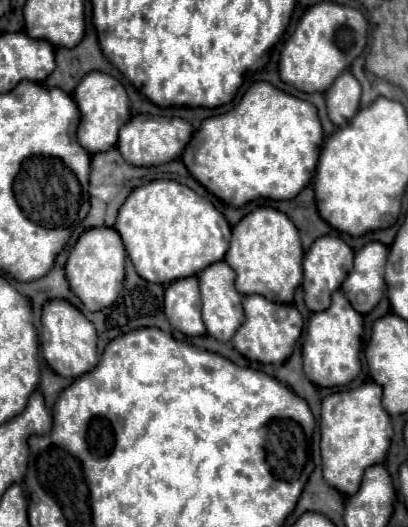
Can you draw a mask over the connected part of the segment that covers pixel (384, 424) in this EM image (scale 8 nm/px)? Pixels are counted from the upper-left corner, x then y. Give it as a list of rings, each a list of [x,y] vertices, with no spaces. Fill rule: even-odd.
[[[364,382],[358,388],[326,396],[322,400],[320,436],[324,480],[346,496],[356,494],[364,470],[384,462],[392,438],[392,422],[382,408],[382,388],[376,382]]]

